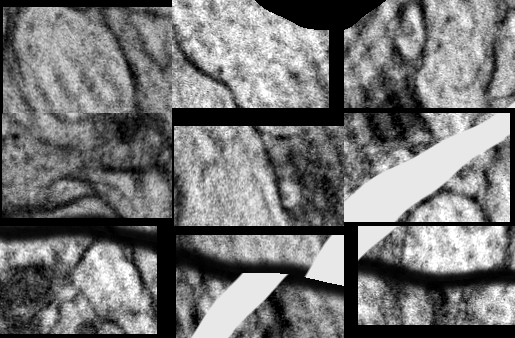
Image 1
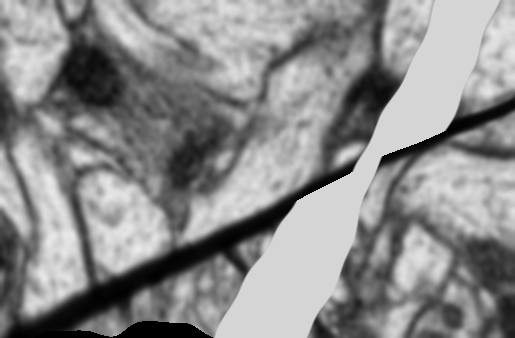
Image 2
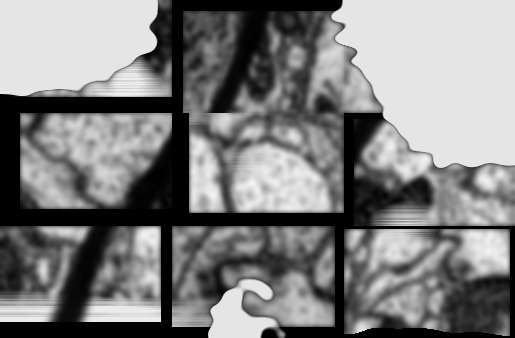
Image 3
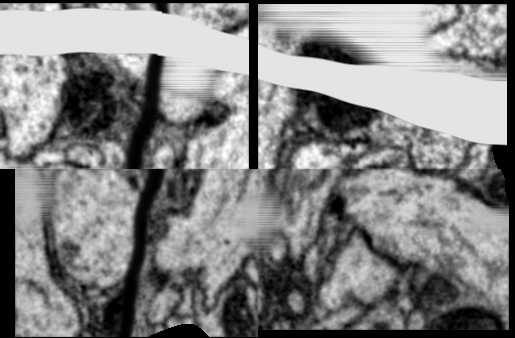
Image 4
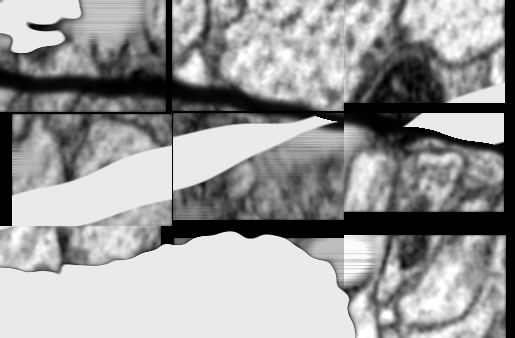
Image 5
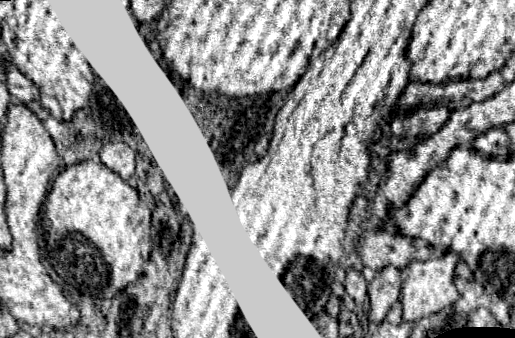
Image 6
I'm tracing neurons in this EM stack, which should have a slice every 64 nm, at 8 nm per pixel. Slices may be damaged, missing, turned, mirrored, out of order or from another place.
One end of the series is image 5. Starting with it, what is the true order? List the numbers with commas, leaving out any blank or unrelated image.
5, 3, 4, 2, 1, 6

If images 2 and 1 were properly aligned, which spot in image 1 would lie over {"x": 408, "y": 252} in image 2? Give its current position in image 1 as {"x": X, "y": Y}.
{"x": 117, "y": 263}

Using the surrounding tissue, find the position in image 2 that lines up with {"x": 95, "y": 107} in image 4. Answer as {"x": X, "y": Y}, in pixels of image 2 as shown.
{"x": 93, "y": 81}

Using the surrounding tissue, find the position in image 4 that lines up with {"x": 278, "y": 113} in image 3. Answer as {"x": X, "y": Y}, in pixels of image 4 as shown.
{"x": 71, "y": 138}

